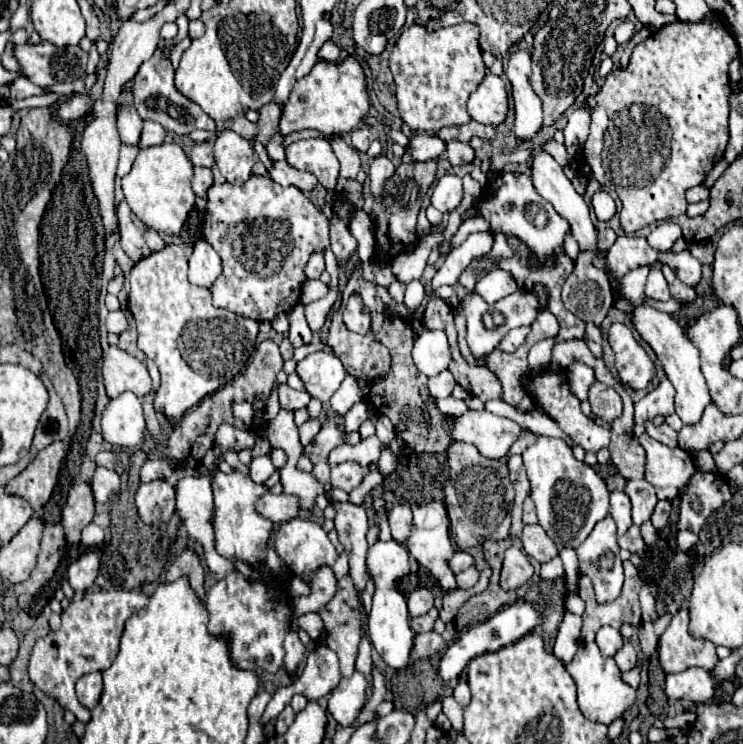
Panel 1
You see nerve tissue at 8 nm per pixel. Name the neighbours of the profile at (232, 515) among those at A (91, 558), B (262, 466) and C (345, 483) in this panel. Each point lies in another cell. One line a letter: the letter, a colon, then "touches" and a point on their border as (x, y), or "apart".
A: apart
B: touches (256, 482)
C: apart

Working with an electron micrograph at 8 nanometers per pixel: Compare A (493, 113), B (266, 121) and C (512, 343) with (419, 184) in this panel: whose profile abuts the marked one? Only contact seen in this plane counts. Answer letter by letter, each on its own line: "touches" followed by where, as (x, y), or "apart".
A: apart
B: apart
C: apart

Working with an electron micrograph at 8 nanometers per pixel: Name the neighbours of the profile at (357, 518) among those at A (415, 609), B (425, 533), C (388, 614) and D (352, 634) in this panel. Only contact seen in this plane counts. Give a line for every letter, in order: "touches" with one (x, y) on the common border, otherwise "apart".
A: apart
B: apart
C: touches (366, 559)
D: touches (353, 583)

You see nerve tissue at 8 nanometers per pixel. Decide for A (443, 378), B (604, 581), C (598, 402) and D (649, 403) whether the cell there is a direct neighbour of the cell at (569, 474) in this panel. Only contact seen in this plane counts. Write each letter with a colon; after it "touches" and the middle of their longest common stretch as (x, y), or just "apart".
A: apart
B: touches (590, 531)
C: apart
D: apart

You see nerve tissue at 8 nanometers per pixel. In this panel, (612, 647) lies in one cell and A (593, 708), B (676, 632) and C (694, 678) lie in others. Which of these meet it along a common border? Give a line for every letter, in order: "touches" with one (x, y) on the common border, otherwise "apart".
A: touches (600, 651)
B: apart
C: apart

